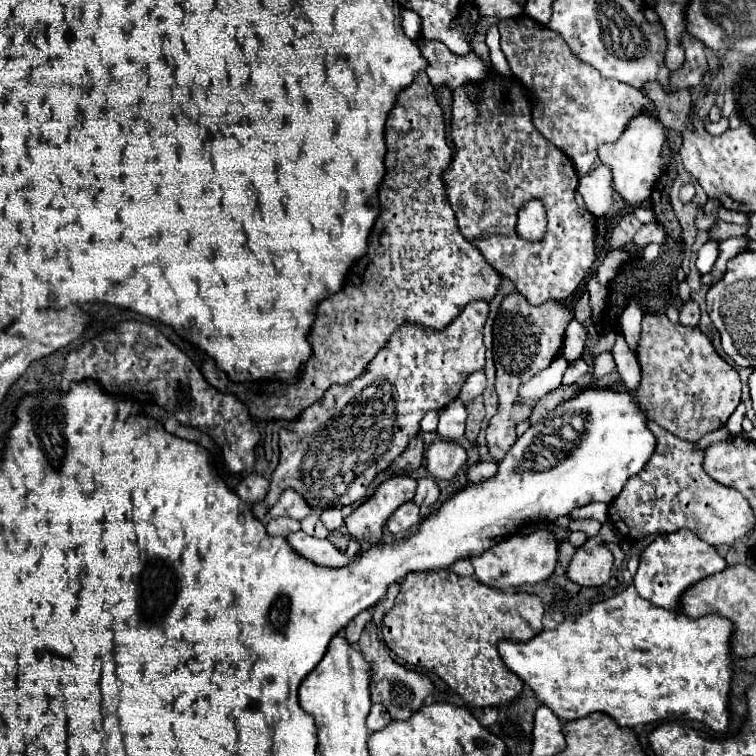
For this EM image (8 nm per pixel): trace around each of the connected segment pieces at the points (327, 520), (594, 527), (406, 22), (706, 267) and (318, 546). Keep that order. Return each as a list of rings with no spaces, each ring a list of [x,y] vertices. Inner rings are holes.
[[[329,509],[329,511],[323,511],[321,513],[321,521],[323,521],[323,525],[329,529],[329,531],[335,531],[335,529],[339,529],[341,525],[343,525],[343,515],[341,515],[341,511],[337,509]]]
[[[578,519],[571,520],[571,525],[569,525],[571,531],[583,531],[587,533],[589,537],[595,537],[601,529],[601,523],[599,521],[593,521],[593,519]]]
[[[407,9],[401,11],[401,25],[411,39],[417,39],[421,35],[421,21],[413,11],[407,11]]]
[[[707,241],[699,253],[697,253],[697,261],[695,261],[695,267],[697,271],[703,275],[703,273],[709,273],[713,269],[713,263],[719,255],[719,243],[717,241]]]
[[[303,531],[287,535],[287,543],[291,545],[291,549],[295,549],[295,553],[321,567],[337,569],[349,563],[349,559],[333,543],[329,543],[327,539],[315,539],[311,535],[305,535]]]

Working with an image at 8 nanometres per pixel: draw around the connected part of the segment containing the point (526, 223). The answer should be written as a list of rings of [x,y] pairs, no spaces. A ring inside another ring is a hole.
[[[541,199],[527,201],[517,213],[517,235],[525,241],[541,241],[547,231],[547,215]]]

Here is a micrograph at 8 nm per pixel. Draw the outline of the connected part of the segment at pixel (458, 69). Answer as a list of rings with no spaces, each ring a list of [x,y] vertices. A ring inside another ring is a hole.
[[[419,37],[415,43],[423,57],[429,59],[427,75],[435,87],[447,87],[455,91],[465,81],[483,81],[483,73],[487,73],[487,65],[475,57],[473,49],[467,55],[457,55],[451,53],[441,41],[427,41],[425,37]]]

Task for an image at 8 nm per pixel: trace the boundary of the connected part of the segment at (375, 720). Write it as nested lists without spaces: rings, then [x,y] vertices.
[[[371,705],[371,711],[369,711],[369,717],[367,717],[367,729],[369,733],[375,733],[375,731],[381,731],[383,727],[387,727],[391,721],[387,709],[383,709],[383,705]]]

